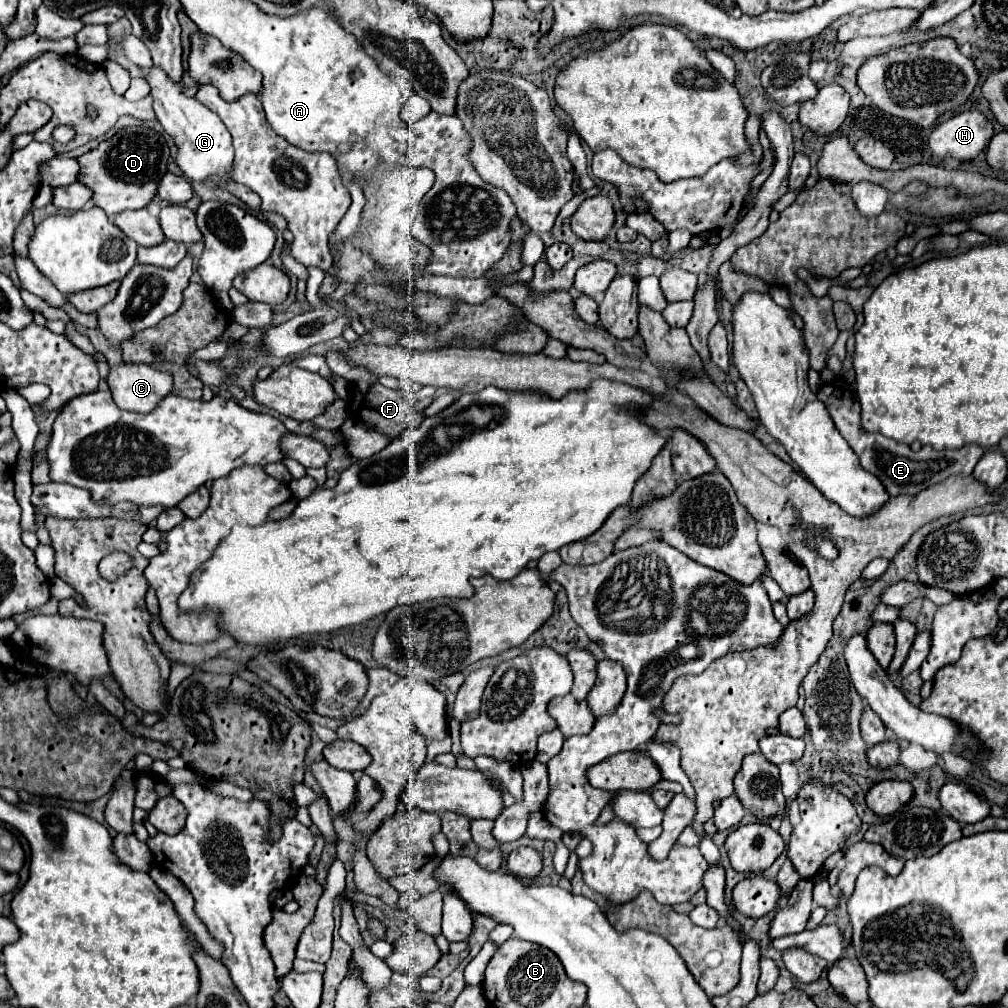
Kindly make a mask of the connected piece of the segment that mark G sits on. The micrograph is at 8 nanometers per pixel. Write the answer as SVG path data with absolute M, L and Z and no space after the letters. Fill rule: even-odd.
M159 67L147 69L145 75L153 89L151 97L153 97L155 115L159 117L159 123L163 125L163 129L173 137L173 143L177 147L175 165L183 171L183 175L195 183L207 183L213 175L233 181L231 177L233 143L231 143L231 133L223 125L223 121L205 105L201 105L197 99L185 97L181 91L181 85L167 79L167 75L159 71Z

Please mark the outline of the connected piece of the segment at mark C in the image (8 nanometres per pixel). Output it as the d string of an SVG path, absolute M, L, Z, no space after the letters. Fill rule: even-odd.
M127 363L113 367L109 371L107 383L109 383L109 389L113 393L115 403L121 409L135 411L135 413L151 413L159 405L159 401L171 393L171 387L173 387L173 379L169 373L157 371L151 365L127 365Z

